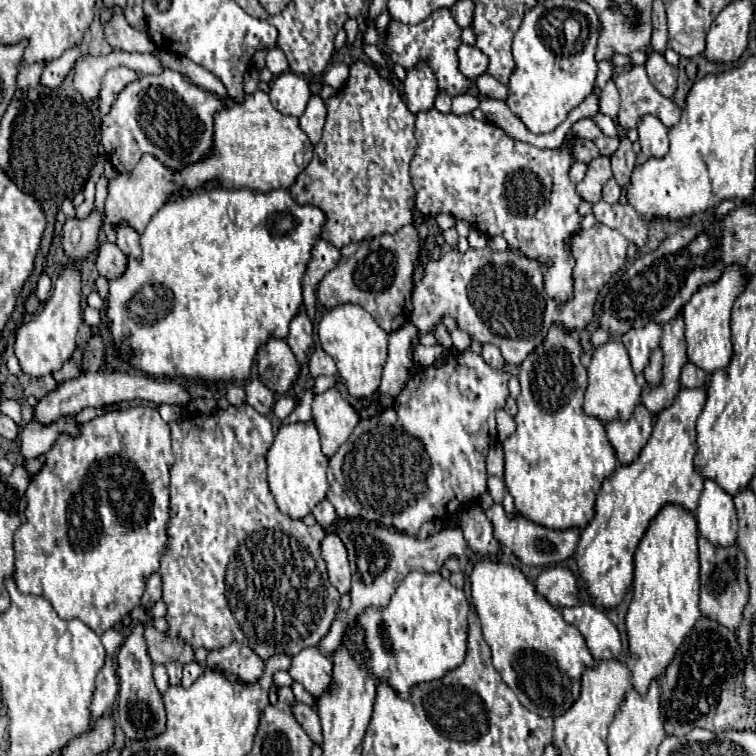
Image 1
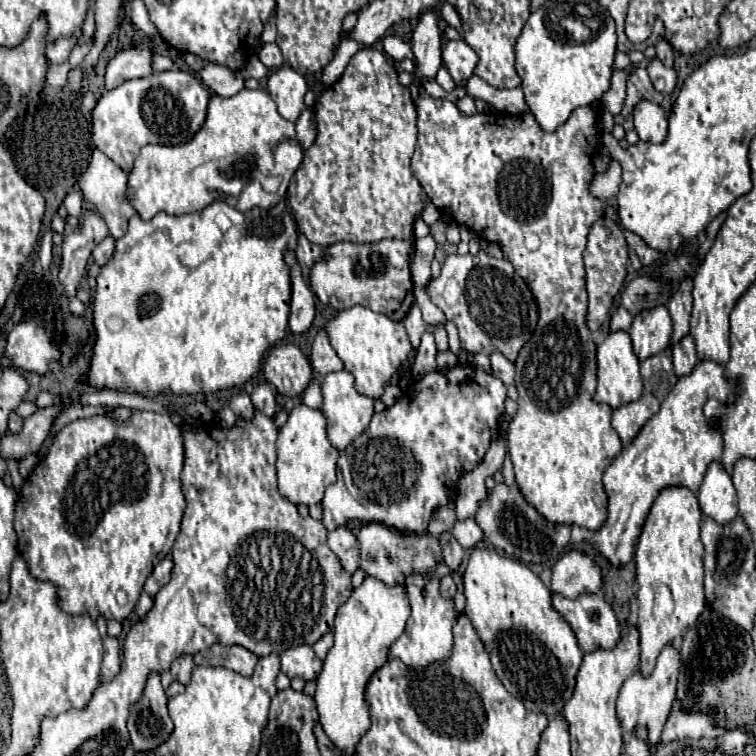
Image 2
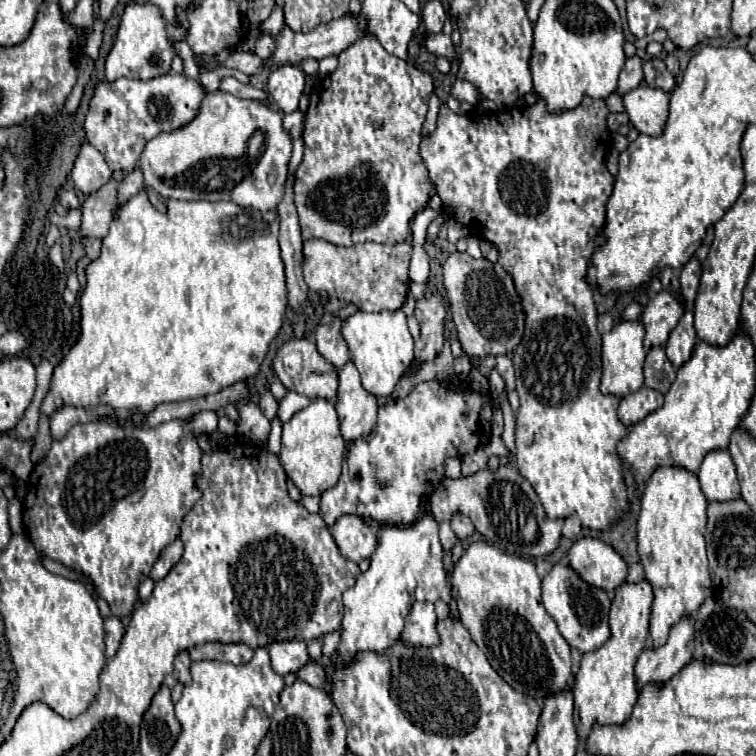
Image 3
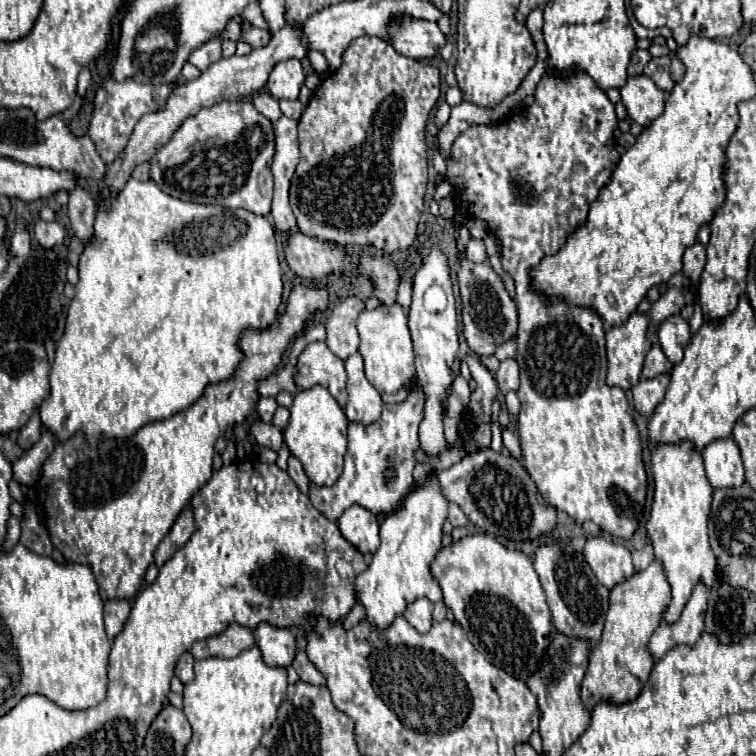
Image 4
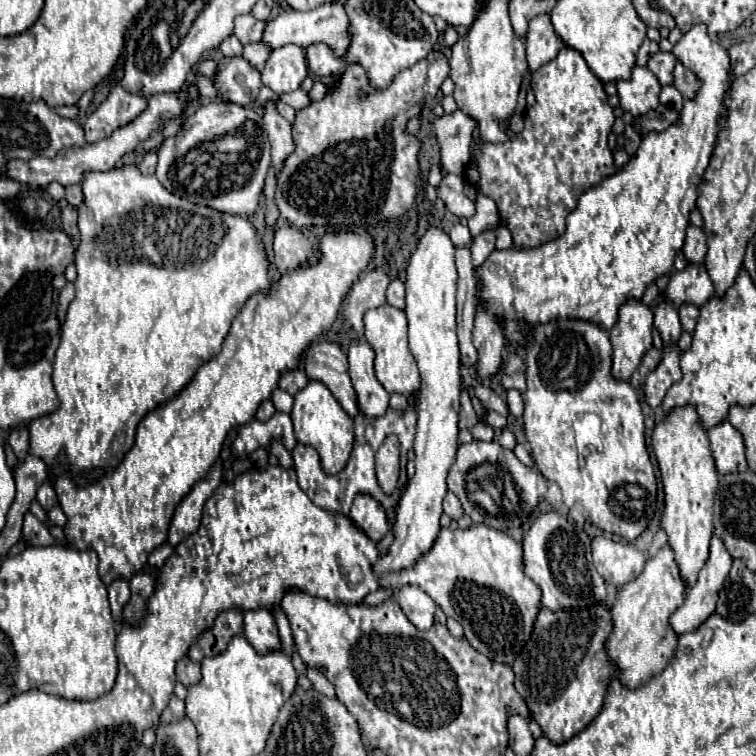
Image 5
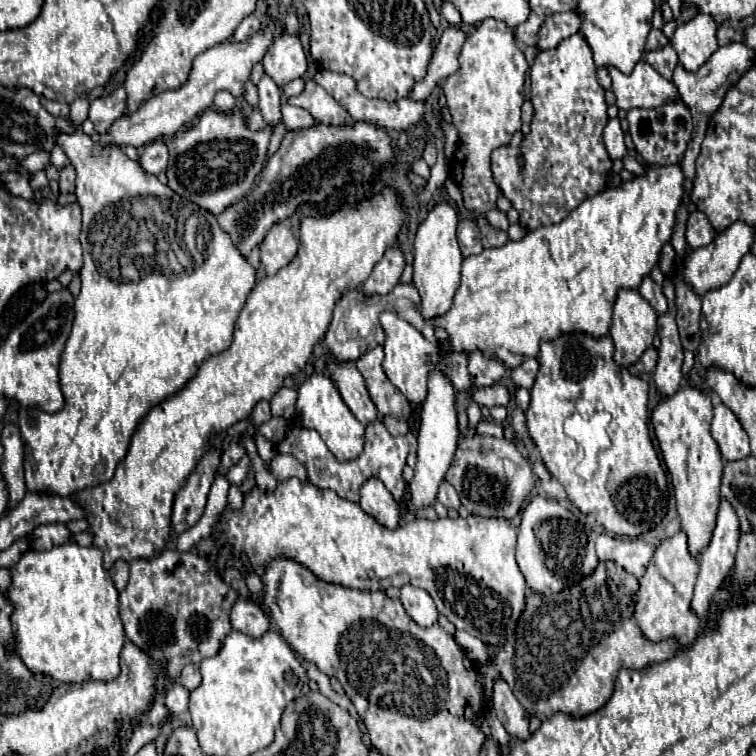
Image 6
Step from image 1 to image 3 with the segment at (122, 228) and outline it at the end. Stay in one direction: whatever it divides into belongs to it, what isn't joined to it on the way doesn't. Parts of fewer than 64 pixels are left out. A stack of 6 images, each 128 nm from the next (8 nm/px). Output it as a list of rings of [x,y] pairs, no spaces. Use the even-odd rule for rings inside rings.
[[[86,142],[78,152],[70,178],[74,180],[74,186],[88,196],[90,192],[102,188],[108,182],[110,168],[104,156],[96,148],[92,148],[92,144]],[[136,166],[136,168],[126,176],[126,180],[120,184],[120,188],[118,188],[118,202],[124,204],[124,202],[126,202],[130,196],[134,196],[140,188],[144,188],[144,178],[142,178],[140,168]]]

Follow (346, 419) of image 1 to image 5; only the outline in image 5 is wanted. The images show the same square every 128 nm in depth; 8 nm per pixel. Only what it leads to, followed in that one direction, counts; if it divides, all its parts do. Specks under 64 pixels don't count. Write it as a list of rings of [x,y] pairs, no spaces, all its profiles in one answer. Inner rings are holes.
[[[360,338],[358,342],[350,344],[348,348],[348,360],[350,360],[350,378],[354,384],[354,390],[358,394],[360,410],[366,416],[384,416],[388,410],[390,394],[384,390],[384,386],[376,380],[374,374],[374,352],[368,340]]]

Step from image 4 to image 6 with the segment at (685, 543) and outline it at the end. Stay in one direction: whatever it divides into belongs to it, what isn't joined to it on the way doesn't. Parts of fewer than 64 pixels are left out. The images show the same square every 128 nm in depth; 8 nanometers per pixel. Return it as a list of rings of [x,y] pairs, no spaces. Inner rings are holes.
[[[682,384],[676,394],[662,398],[652,410],[652,424],[664,462],[672,476],[682,530],[688,534],[688,546],[694,556],[708,546],[720,506],[720,478],[724,460],[720,456],[720,448],[716,448],[716,440],[710,434],[712,408],[714,406],[706,388]]]

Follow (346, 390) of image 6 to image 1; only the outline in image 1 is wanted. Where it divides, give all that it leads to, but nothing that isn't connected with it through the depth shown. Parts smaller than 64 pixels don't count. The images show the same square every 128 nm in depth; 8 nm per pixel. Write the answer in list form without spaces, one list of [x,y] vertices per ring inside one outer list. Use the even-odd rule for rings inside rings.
[[[268,340],[258,350],[258,374],[260,380],[276,394],[288,394],[298,380],[300,366],[286,340]]]

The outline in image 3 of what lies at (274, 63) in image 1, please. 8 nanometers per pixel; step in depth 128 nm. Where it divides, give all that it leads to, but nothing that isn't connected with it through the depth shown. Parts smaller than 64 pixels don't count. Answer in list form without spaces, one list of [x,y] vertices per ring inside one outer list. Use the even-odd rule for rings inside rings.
[[[262,34],[256,38],[256,50],[254,50],[260,58],[268,58],[274,52],[274,40],[268,34]]]

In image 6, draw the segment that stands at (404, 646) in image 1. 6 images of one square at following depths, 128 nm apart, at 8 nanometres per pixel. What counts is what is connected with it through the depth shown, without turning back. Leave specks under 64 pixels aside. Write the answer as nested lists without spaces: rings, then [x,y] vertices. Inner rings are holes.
[[[412,584],[402,586],[400,602],[402,602],[404,610],[408,612],[408,616],[420,626],[432,626],[438,620],[436,604],[428,596],[428,592],[422,590],[422,588],[416,588]]]

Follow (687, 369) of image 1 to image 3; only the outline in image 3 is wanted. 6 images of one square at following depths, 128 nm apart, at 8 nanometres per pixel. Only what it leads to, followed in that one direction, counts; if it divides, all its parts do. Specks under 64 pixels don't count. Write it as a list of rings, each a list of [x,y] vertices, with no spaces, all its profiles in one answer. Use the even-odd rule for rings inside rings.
[[[686,310],[680,322],[676,324],[676,328],[670,332],[664,350],[666,350],[668,360],[678,368],[690,358],[694,346],[696,346],[694,318],[692,318],[692,310]]]

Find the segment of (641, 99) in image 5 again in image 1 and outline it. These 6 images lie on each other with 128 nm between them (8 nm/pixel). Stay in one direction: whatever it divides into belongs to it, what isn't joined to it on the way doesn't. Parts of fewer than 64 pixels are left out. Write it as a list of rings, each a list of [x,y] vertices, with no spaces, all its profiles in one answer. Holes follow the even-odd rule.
[[[642,116],[638,122],[638,140],[644,156],[662,158],[668,152],[668,128],[656,116]]]

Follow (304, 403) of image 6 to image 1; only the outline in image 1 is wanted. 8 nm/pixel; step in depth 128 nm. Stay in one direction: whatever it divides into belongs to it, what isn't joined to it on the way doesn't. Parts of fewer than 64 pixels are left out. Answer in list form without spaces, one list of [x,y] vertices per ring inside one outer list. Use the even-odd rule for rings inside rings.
[[[312,420],[282,424],[268,452],[268,484],[280,512],[298,520],[310,514],[312,508],[326,498],[328,490],[326,468],[328,468],[328,458],[320,448],[320,436],[316,424]]]

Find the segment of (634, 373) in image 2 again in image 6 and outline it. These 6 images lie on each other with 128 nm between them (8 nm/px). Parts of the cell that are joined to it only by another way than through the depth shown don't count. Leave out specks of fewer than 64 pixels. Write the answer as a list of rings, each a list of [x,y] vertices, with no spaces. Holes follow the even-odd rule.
[[[618,290],[618,296],[616,296],[616,304],[614,304],[614,318],[612,318],[612,326],[610,326],[610,336],[614,340],[614,360],[616,364],[620,366],[630,366],[634,364],[642,352],[652,346],[652,340],[654,340],[654,334],[656,334],[656,328],[658,328],[658,314],[656,310],[640,296],[638,290]]]

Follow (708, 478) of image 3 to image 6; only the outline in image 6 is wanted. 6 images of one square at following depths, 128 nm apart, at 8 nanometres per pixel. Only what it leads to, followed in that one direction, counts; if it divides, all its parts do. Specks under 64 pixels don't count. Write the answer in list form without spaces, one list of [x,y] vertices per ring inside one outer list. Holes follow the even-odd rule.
[[[718,404],[714,408],[712,436],[718,442],[724,460],[728,460],[728,462],[730,460],[740,460],[740,458],[750,454],[748,434],[744,432],[736,414],[726,404]]]

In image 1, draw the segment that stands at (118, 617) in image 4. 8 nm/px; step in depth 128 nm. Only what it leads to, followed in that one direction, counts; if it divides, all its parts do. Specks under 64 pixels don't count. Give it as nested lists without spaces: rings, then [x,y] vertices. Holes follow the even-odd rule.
[[[108,656],[104,668],[96,676],[96,692],[90,706],[92,720],[108,714],[108,708],[112,708],[116,696],[118,696],[118,676],[114,668],[114,660]]]

